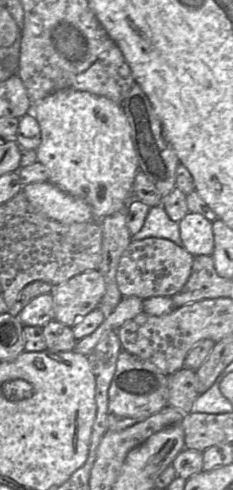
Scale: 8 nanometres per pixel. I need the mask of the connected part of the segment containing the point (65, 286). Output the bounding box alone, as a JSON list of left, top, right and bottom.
[53,270,105,327]

